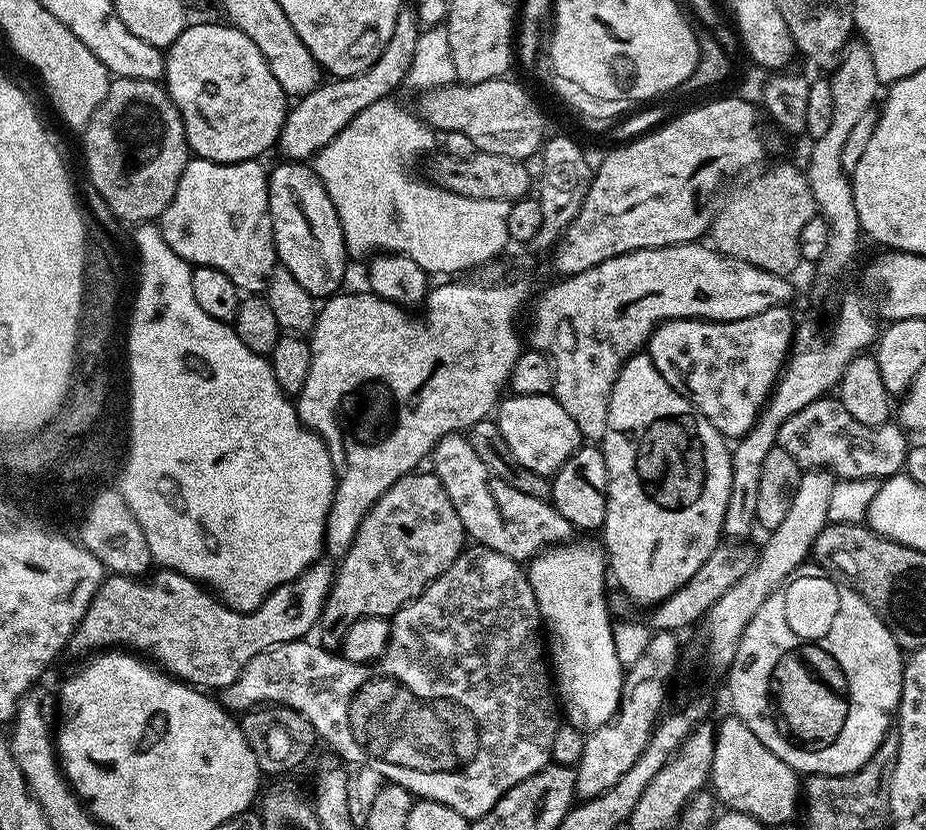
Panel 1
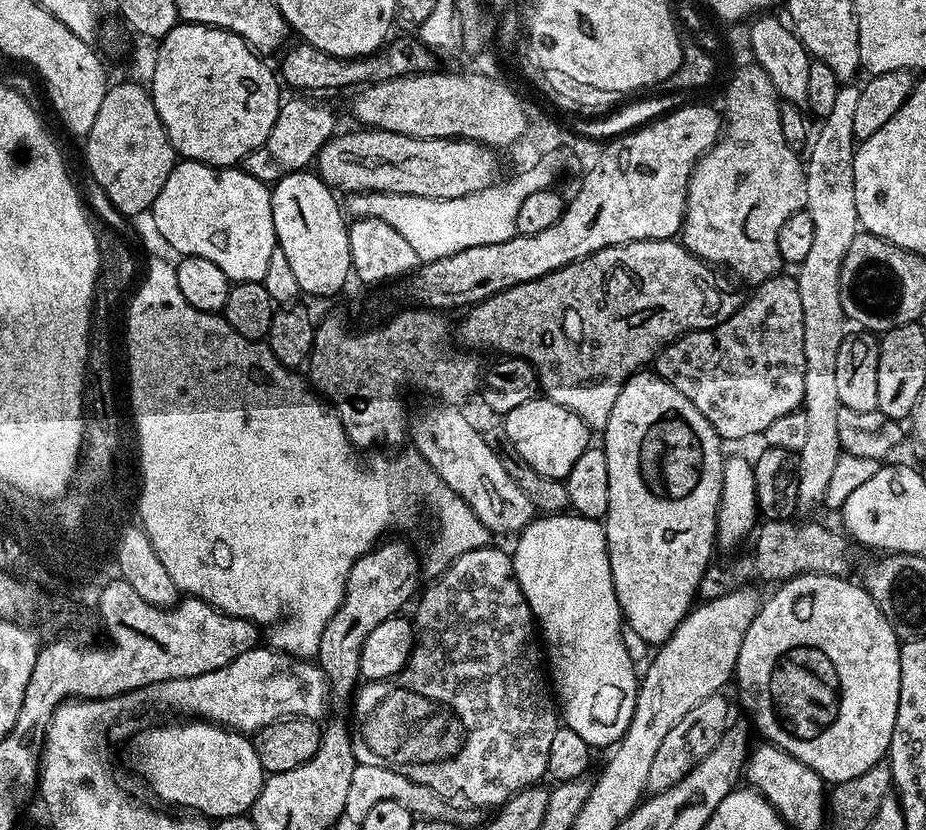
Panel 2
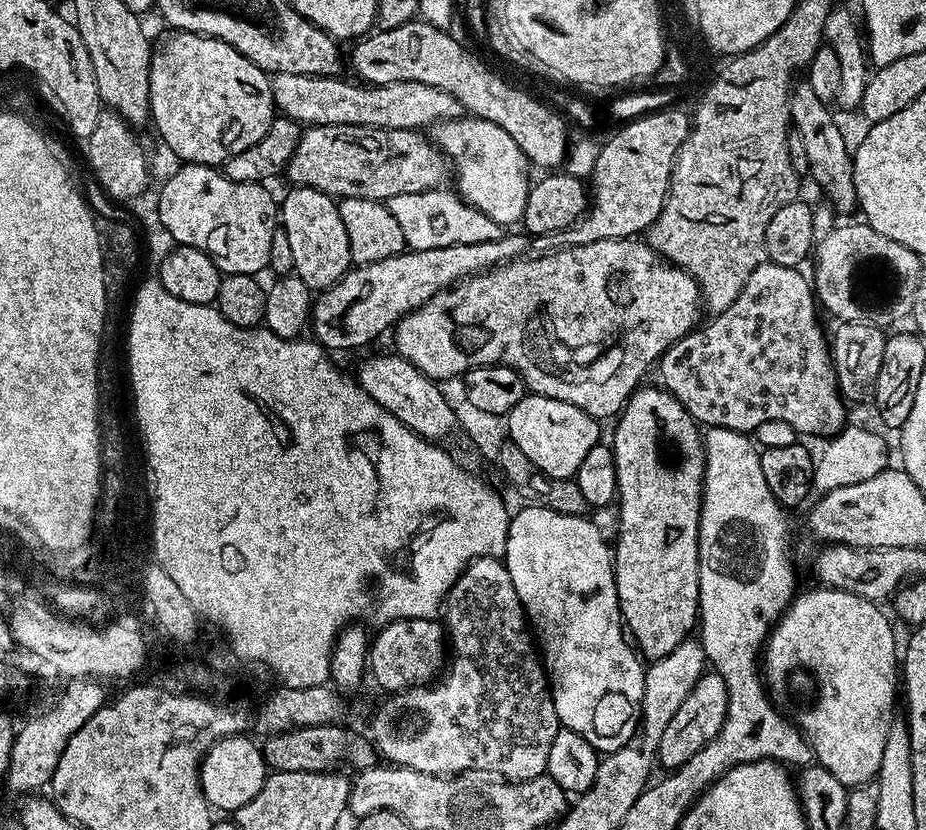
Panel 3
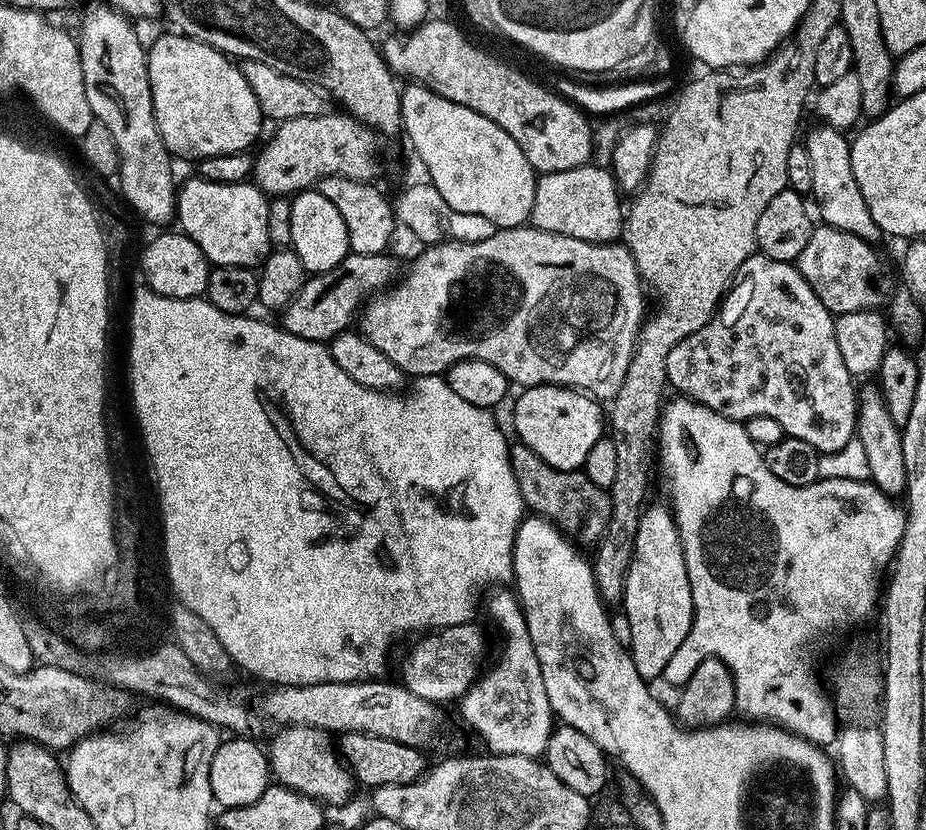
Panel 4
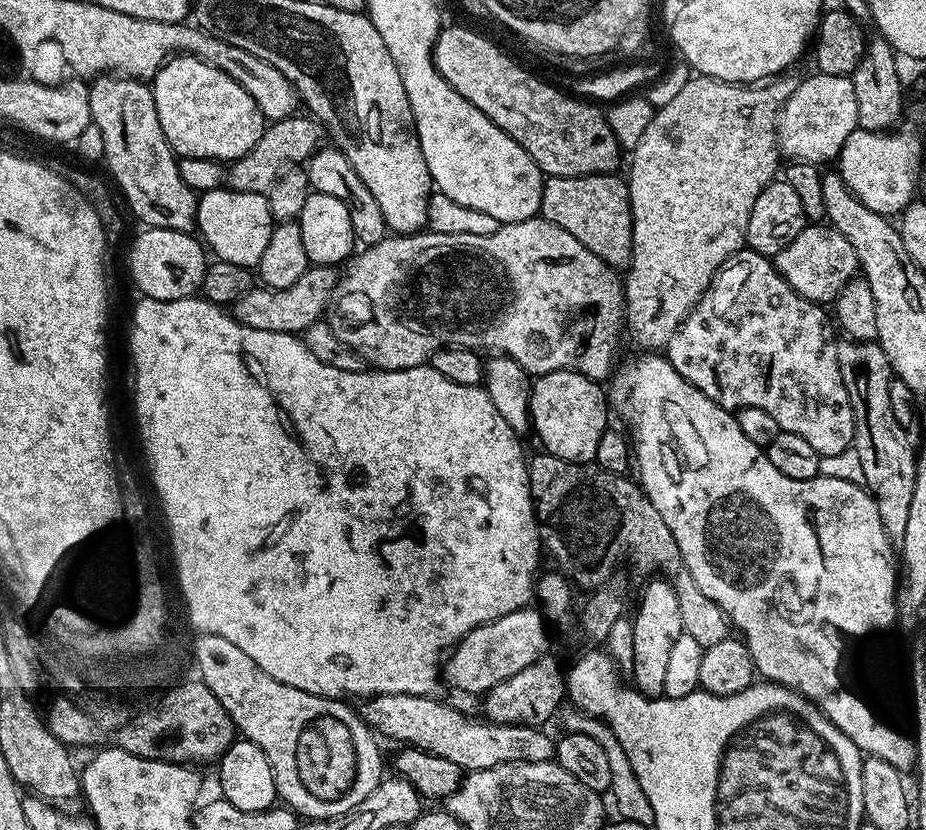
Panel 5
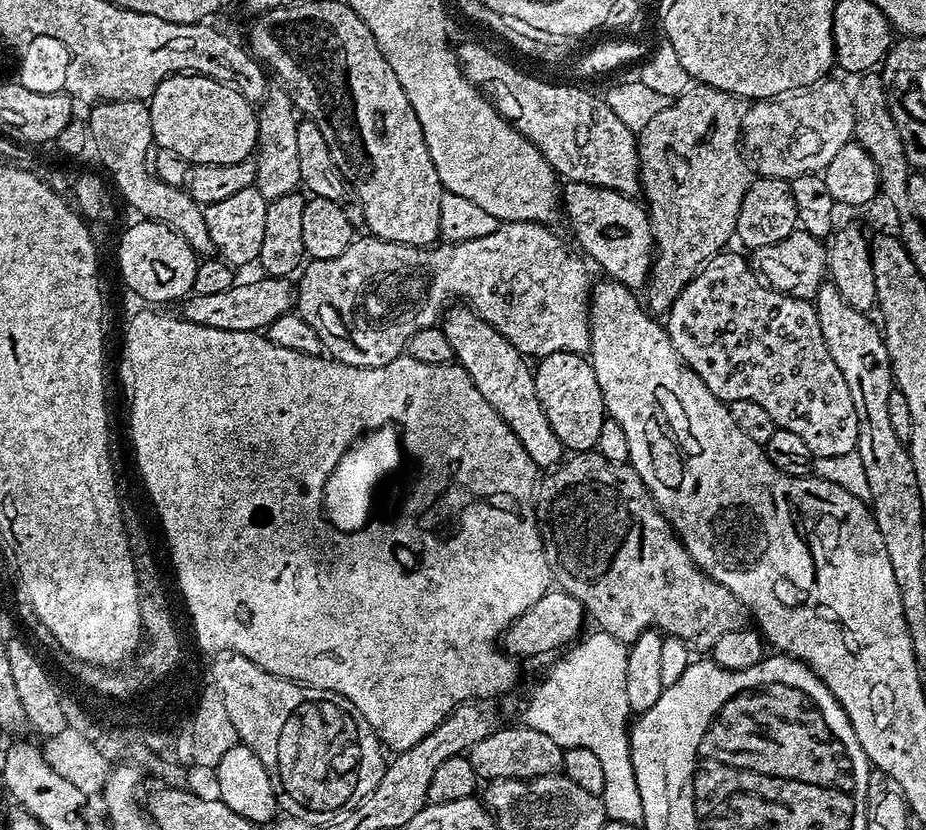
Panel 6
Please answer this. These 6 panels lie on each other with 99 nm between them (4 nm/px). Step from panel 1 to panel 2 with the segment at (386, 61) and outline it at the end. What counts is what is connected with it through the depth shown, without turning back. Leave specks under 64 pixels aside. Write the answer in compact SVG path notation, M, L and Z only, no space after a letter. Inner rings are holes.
M316 98L304 99L308 100L285 99L274 122L274 130L266 134L266 142L262 142L262 146L250 150L250 154L244 156L244 171L266 185L271 186L290 174L305 171L315 161L316 155L328 139L337 135L336 116L332 113L331 106L312 100Z

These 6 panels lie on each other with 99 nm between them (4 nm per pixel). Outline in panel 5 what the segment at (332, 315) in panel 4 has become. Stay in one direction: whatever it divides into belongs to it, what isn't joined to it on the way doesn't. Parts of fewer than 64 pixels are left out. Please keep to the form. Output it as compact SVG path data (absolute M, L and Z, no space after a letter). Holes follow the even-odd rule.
M309 266L298 282L285 288L254 286L230 305L230 315L254 330L302 334L325 315L324 307L327 304L329 307L337 283L338 272L335 267Z

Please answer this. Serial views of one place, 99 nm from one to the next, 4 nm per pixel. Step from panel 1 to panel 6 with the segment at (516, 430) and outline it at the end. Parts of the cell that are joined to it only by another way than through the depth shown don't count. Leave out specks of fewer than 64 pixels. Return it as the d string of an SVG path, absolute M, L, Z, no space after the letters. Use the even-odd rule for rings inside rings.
M555 352L549 356L539 357L535 365L536 389L538 390L538 402L542 402L542 410L558 438L564 443L569 453L593 451L598 442L598 434L602 434L602 422L606 419L606 409L602 390L598 386L598 378L592 369L591 359L579 352Z

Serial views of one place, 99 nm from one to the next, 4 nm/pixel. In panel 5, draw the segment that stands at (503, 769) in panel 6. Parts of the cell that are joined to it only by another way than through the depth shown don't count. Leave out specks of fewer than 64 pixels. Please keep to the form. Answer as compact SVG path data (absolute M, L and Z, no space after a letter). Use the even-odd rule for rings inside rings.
M386 694L382 702L370 708L370 718L362 718L373 733L381 737L389 736L392 740L401 740L404 746L420 748L423 752L438 754L438 758L450 758L454 766L464 769L465 773L474 770L486 770L490 766L498 766L506 762L542 762L552 760L554 756L554 740L539 727L528 727L526 724L464 724L464 716L456 708L448 704L439 704L432 696L407 696L406 694Z

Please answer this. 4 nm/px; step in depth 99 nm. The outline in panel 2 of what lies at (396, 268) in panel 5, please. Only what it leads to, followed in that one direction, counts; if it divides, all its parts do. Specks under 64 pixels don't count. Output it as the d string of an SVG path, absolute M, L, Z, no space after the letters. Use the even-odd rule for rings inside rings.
M679 239L671 240L639 240L629 244L610 246L606 250L598 250L586 258L582 258L573 264L562 266L542 278L534 278L532 282L522 282L518 286L510 286L510 290L502 290L490 298L486 298L480 304L473 304L463 313L464 321L460 324L460 340L465 349L489 348L492 352L500 352L501 357L525 360L535 366L540 379L540 392L545 397L562 406L566 406L578 418L587 422L589 429L603 430L606 422L610 422L610 410L614 410L614 402L618 402L618 394L622 394L622 386L635 372L641 371L645 366L651 365L660 350L666 345L683 336L685 332L701 332L707 328L718 326L726 322L739 310L746 299L746 292L739 283L728 285L722 277L716 276L717 269L708 261L700 259L695 252L685 248Z

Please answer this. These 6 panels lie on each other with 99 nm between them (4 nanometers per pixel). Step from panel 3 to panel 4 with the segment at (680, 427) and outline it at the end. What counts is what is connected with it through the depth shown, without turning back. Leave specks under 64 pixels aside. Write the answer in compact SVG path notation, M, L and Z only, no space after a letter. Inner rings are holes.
M650 504L640 513L622 601L624 616L628 619L630 659L646 682L659 681L663 677L666 662L674 658L678 646L682 646L690 634L693 609L690 578L686 574L686 558L680 532L676 529L676 517L667 507Z

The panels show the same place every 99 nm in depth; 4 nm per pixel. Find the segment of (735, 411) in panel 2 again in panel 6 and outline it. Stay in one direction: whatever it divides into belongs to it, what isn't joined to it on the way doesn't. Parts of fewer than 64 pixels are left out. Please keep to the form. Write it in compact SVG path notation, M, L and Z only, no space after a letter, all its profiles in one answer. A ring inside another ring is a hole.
M725 250L705 260L704 267L697 271L668 307L666 327L681 361L702 378L706 390L719 400L758 402L758 406L774 418L777 428L798 434L813 457L857 451L860 427L854 398L850 394L850 386L846 386L846 378L842 378L842 370L838 370L834 358L830 358L830 350L826 350L815 307L794 294L768 287L745 257L743 260L732 250Z

